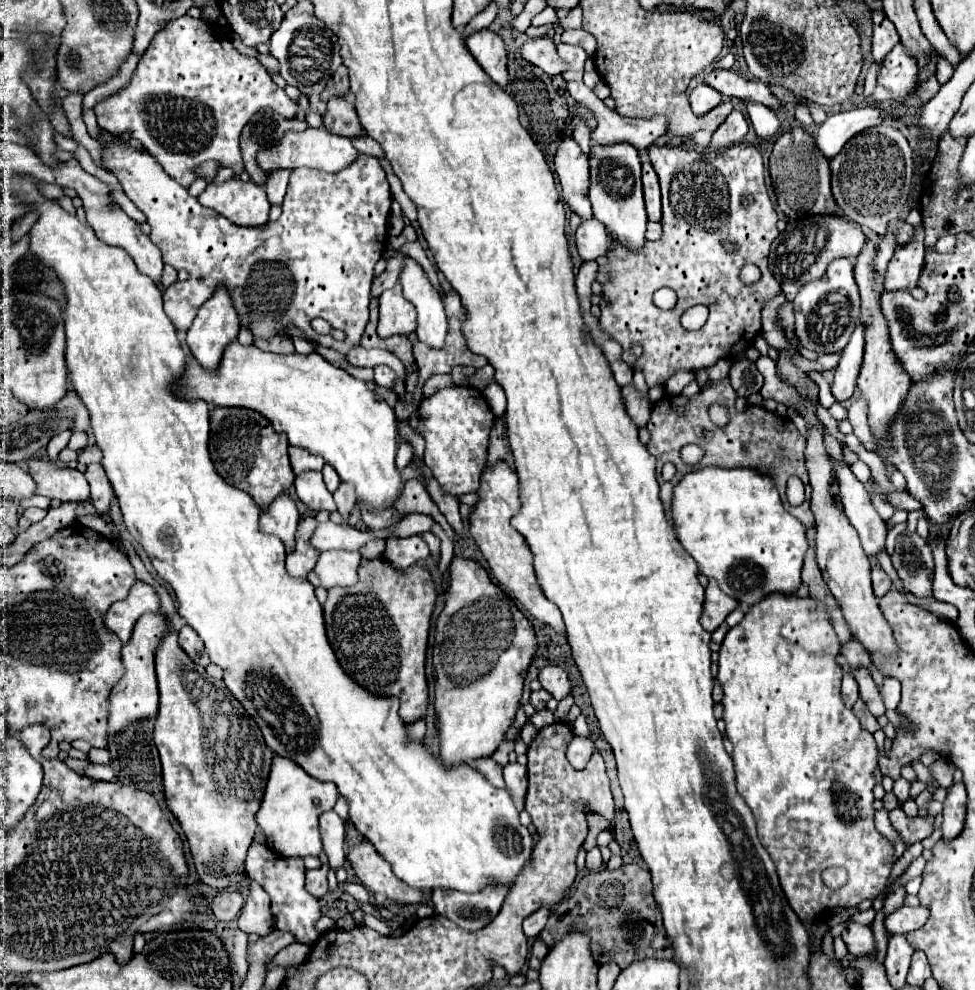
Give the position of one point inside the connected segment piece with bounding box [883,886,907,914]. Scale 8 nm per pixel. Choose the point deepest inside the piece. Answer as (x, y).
(895, 900)

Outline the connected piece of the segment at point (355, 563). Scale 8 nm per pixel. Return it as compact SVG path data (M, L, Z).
M327 550L321 552L317 566L307 576L315 588L333 586L353 586L357 582L357 568L361 562L359 552L347 550Z

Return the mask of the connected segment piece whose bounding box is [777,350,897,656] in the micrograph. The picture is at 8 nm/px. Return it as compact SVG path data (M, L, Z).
M779 350L777 358L777 374L781 376L783 382L791 384L799 398L801 406L797 408L799 414L807 422L807 448L805 448L805 458L807 458L807 472L813 488L813 498L811 498L811 510L815 514L815 530L817 530L817 564L823 572L823 580L827 582L829 590L841 604L841 610L845 614L845 620L853 632L853 636L865 646L867 652L881 652L885 656L891 656L897 652L897 644L893 638L893 630L883 618L877 598L871 588L871 570L869 570L869 560L867 554L861 548L859 536L855 534L855 528L851 522L847 522L847 516L843 514L843 508L835 500L835 496L829 492L829 488L837 482L835 478L835 468L831 466L831 456L823 444L825 430L819 426L819 416L817 416L817 400L809 396L807 392L807 380L811 380L809 372L803 372L795 366L793 354L787 350Z

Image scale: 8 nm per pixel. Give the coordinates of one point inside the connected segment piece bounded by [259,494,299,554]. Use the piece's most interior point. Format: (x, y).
(281, 519)

